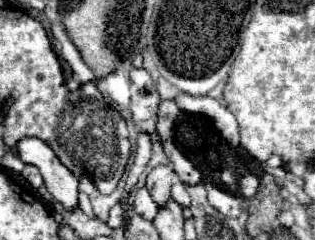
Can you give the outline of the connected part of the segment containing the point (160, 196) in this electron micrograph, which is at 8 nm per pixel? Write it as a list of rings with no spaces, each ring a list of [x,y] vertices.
[[[159,165],[147,175],[147,185],[145,187],[151,193],[153,201],[159,207],[163,207],[171,199],[171,187],[173,187],[175,181],[179,181],[179,177],[171,169],[171,165]]]

